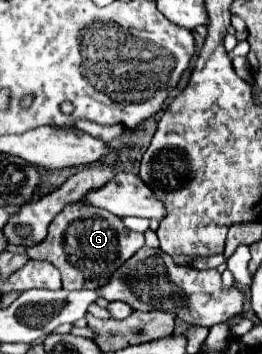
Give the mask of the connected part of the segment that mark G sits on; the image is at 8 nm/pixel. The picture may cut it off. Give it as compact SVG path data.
M68 204L50 224L44 242L26 248L30 260L48 260L62 274L62 288L96 290L108 282L112 272L120 268L130 256L134 256L144 246L144 234L130 232L124 228L122 220L108 210L96 206Z

